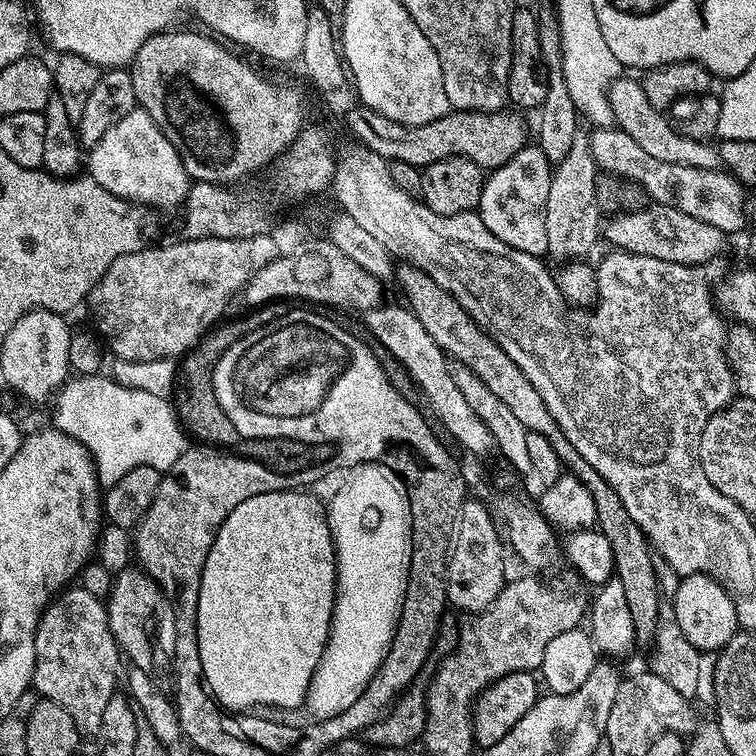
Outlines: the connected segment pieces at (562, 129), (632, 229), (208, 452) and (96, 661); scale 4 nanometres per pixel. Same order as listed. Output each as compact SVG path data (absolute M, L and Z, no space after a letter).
M551 7L539 9L538 19L540 21L538 42L544 59L544 71L548 74L548 89L546 102L542 102L542 106L538 109L540 121L536 124L536 132L534 128L534 140L542 150L542 154L546 154L548 163L554 166L562 162L566 154L570 154L570 146L574 146L576 137L581 131L582 120L574 106L574 98L570 98L570 90L566 90L566 78L562 78L562 42L556 13Z
M649 203L648 208L641 212L611 217L603 225L602 236L605 241L608 239L612 243L613 249L621 252L662 258L662 262L697 266L711 265L710 262L715 256L723 254L726 240L726 233L718 230L718 226L710 226L710 222L698 222L698 218L690 218L690 214L674 210L674 206L654 203Z
M212 446L189 447L188 451L182 454L182 458L178 458L178 462L174 462L174 466L170 466L167 472L161 475L158 494L134 532L134 556L139 567L156 579L160 589L176 609L176 641L173 644L170 672L172 676L180 672L180 688L196 688L196 672L204 672L202 658L198 654L198 594L206 558L210 554L210 546L214 546L214 538L222 522L226 522L234 506L242 506L246 498L254 498L254 494L263 492L278 492L282 488L282 478L277 472L268 471L243 454L232 455L236 454L229 454Z
M79 586L65 587L45 608L34 638L36 665L32 688L45 700L58 702L85 737L95 737L102 726L106 702L117 695L116 671L121 645L108 625L108 609L101 597Z

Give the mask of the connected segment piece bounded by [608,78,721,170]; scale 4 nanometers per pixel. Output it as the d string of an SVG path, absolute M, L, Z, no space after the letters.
M621 78L617 80L612 85L608 97L610 98L610 110L614 110L615 127L630 134L630 138L634 138L634 142L638 142L638 146L642 146L642 150L646 150L654 158L678 166L715 170L721 167L717 145L707 140L695 140L683 136L665 113L650 106L650 101L646 98L646 90L639 79Z

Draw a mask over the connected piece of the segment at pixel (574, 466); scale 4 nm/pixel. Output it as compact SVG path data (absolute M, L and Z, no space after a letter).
M407 262L395 265L394 280L400 283L404 290L404 296L408 299L405 300L407 307L411 308L418 322L422 322L426 334L430 334L430 338L438 342L445 356L455 361L459 367L469 368L480 379L482 386L486 386L486 390L490 390L490 394L494 394L498 402L503 402L512 411L514 418L518 418L518 422L522 422L524 428L545 435L550 446L554 446L561 465L571 475L577 476L586 486L586 490L590 490L596 511L595 527L602 534L606 534L606 542L610 542L612 556L616 559L614 578L622 582L626 607L630 609L630 619L634 622L636 643L640 646L651 645L662 621L660 615L662 593L654 572L654 550L647 536L638 526L638 522L634 522L634 518L626 514L626 506L622 506L622 500L618 498L618 494L614 494L614 490L604 481L602 474L598 474L598 470L594 470L594 466L590 466L590 462L586 462L586 458L582 458L582 454L578 454L578 450L570 446L570 442L564 437L554 418L550 418L550 410L546 410L538 390L530 386L530 378L526 378L526 374L518 370L514 358L510 358L510 354L506 354L506 350L502 350L502 346L498 346L498 342L494 342L492 336L483 332L472 321L467 310L449 292L442 290L420 268L415 268L413 264Z

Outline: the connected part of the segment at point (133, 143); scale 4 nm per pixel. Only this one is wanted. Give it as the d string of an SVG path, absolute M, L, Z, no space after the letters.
M139 106L126 114L122 122L106 130L106 138L87 153L86 168L98 186L106 186L110 194L118 194L136 204L147 204L149 208L179 209L188 198L190 177L180 151L162 134L154 118Z

